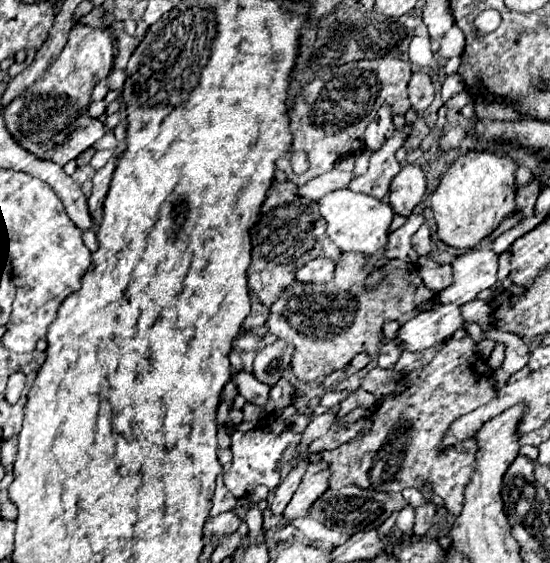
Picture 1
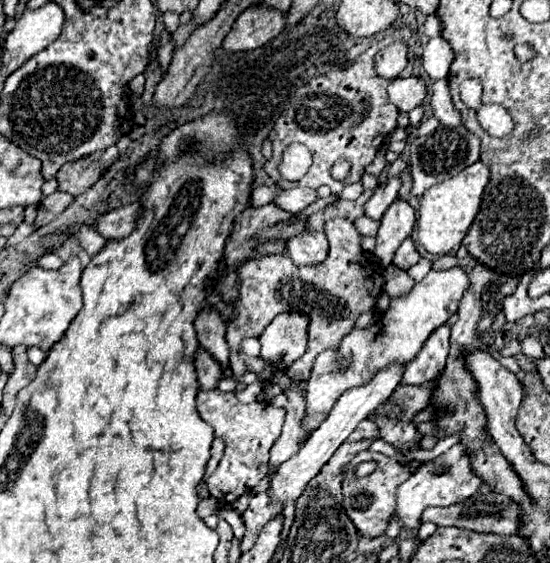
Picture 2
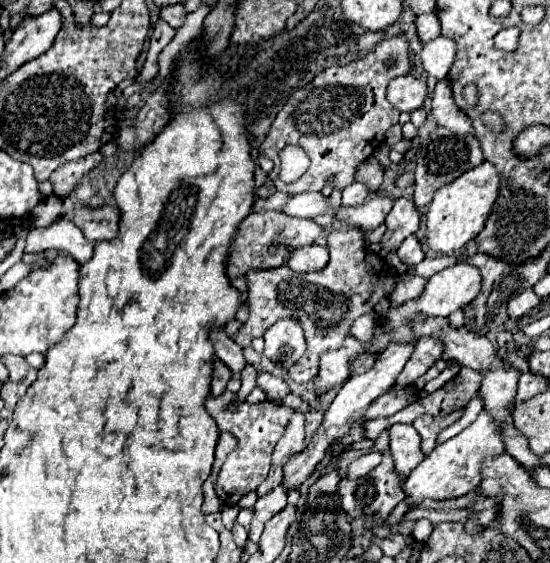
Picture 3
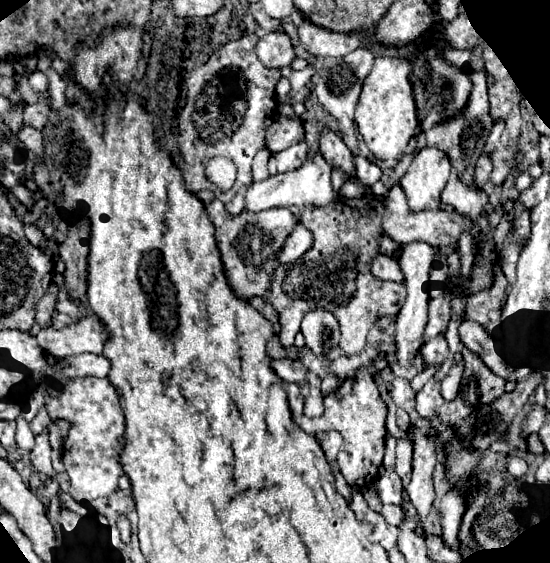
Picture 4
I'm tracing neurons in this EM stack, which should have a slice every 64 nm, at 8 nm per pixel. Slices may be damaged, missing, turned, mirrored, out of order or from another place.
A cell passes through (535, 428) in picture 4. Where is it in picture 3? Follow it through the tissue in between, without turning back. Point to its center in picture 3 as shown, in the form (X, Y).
(398, 543)

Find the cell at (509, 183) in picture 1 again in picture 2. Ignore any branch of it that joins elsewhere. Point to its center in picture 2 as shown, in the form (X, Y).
(447, 211)

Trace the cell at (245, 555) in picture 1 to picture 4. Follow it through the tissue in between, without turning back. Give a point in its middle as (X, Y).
(437, 551)

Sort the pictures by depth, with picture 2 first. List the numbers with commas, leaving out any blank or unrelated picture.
2, 3, 4, 1

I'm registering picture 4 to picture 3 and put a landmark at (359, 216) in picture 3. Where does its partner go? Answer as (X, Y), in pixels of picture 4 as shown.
(305, 179)

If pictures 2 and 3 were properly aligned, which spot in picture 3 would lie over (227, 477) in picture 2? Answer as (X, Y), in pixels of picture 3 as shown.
(231, 478)

